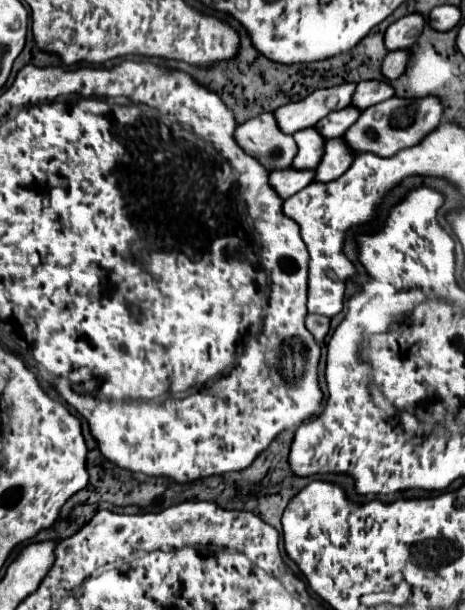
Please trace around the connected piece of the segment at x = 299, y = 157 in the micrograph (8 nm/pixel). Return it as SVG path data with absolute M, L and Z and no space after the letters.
M306 128L294 134L292 138L298 146L298 154L294 156L292 162L294 170L314 170L322 158L322 148L324 148L322 136L314 128Z

